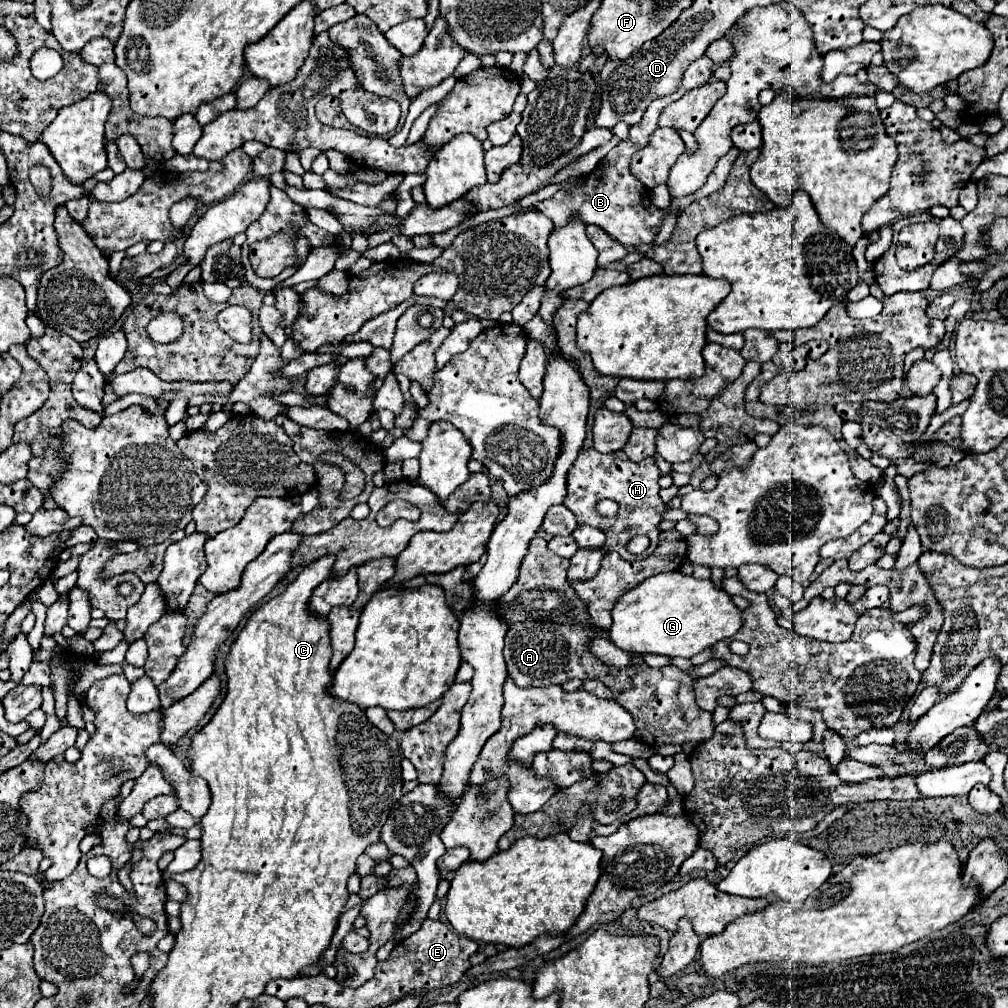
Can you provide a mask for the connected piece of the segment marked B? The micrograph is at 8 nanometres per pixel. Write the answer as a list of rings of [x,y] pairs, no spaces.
[[[700,57],[698,61],[694,61],[684,71],[684,77],[682,77],[682,83],[680,83],[678,91],[672,93],[672,95],[666,95],[666,97],[660,97],[660,99],[652,101],[650,107],[646,109],[642,121],[630,127],[628,141],[618,143],[596,165],[596,169],[582,179],[586,183],[578,183],[578,187],[568,189],[568,191],[558,191],[554,197],[550,197],[550,199],[546,199],[542,203],[536,203],[536,209],[542,211],[546,217],[550,217],[556,227],[566,225],[568,223],[568,217],[572,213],[578,213],[584,223],[602,227],[606,233],[610,233],[610,237],[614,237],[622,245],[634,245],[634,247],[638,247],[642,243],[652,243],[656,239],[658,231],[660,231],[660,223],[662,223],[664,211],[658,209],[650,201],[650,191],[632,175],[632,171],[630,171],[630,159],[632,159],[632,155],[636,151],[640,151],[642,147],[648,145],[652,133],[658,129],[658,117],[660,117],[662,109],[668,103],[680,99],[684,93],[688,93],[688,91],[692,91],[692,89],[708,83],[710,75],[712,75],[712,61],[708,61],[708,57]]]

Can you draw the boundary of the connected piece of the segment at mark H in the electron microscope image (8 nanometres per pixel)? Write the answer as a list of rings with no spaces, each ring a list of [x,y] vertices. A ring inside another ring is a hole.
[[[594,447],[590,449],[580,449],[578,459],[574,461],[572,469],[568,471],[568,495],[564,499],[564,505],[576,515],[578,525],[590,525],[596,527],[600,531],[604,531],[606,535],[606,543],[604,543],[604,551],[616,551],[620,553],[620,557],[624,561],[640,561],[652,555],[652,551],[658,545],[658,523],[662,521],[660,515],[662,511],[668,509],[666,503],[662,503],[662,499],[658,497],[658,479],[660,479],[660,469],[656,465],[654,457],[648,457],[640,463],[634,463],[626,457],[624,451],[614,451],[614,453],[598,453]],[[598,499],[614,499],[620,509],[618,515],[612,519],[600,517],[594,509]],[[632,535],[648,535],[650,539],[650,547],[642,553],[642,555],[630,555],[626,551],[626,543],[630,541]]]

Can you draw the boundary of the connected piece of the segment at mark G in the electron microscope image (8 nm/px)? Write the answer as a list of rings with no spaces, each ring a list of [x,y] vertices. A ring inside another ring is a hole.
[[[672,571],[650,577],[640,587],[620,595],[612,609],[612,627],[608,629],[608,635],[618,649],[636,655],[656,653],[692,659],[716,641],[732,637],[740,625],[740,609],[730,601],[726,591],[716,589],[712,581]]]

